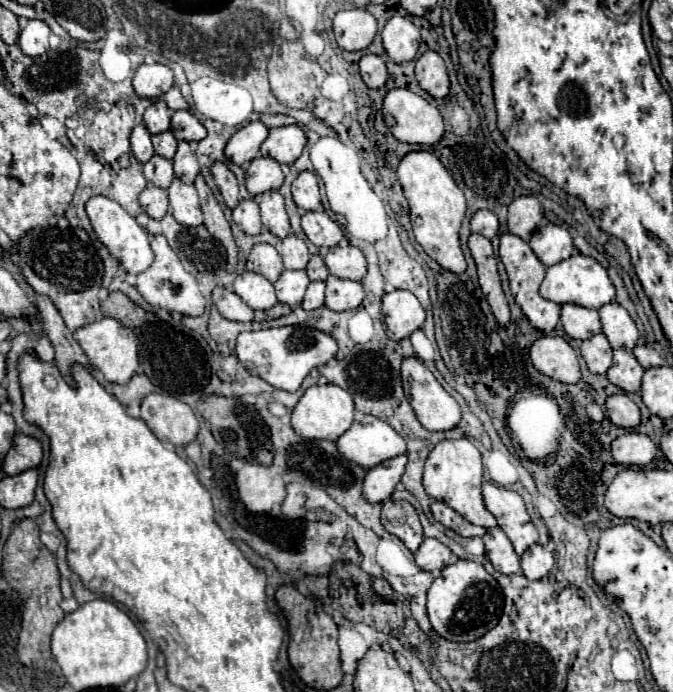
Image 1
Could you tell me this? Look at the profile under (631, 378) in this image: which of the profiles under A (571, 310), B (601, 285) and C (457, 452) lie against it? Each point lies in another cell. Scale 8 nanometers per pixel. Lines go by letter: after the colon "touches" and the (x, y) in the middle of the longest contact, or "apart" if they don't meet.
A: apart
B: apart
C: apart

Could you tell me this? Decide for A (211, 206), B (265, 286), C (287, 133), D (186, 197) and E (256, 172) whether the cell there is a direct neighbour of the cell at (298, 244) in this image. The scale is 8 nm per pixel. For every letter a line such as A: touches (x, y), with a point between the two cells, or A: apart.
A: apart
B: apart
C: apart
D: apart
E: apart

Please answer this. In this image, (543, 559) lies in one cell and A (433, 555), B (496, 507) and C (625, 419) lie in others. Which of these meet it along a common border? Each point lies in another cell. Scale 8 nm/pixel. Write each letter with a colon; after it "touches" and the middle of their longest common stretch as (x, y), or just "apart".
A: apart
B: touches (527, 549)
C: apart

